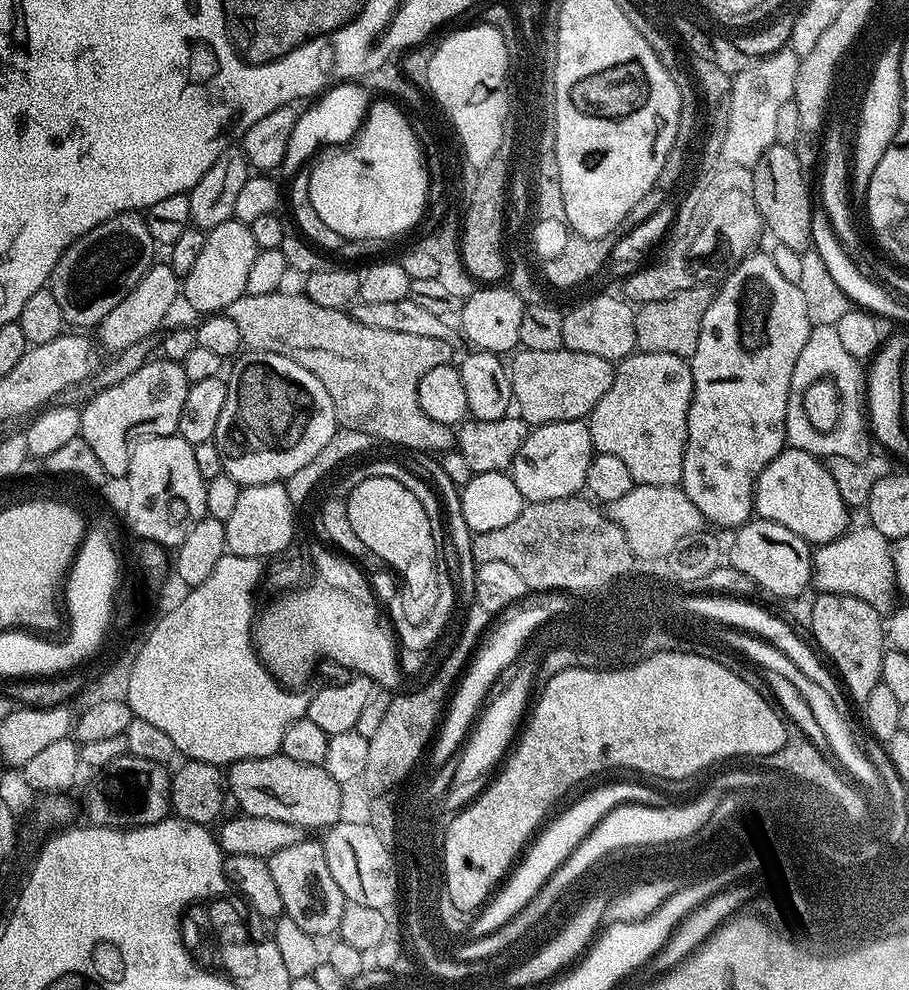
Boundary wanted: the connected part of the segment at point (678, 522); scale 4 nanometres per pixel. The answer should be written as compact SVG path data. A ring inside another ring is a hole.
M635 485L630 494L607 505L606 511L620 527L622 534L626 534L626 542L630 542L630 550L636 560L671 556L678 542L686 538L686 534L699 532L706 524L698 506L694 506L694 502L686 498L683 488L679 486Z

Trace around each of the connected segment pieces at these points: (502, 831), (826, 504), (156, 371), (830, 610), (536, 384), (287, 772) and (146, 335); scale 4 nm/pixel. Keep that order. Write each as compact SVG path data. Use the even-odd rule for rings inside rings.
M656 652L652 656L629 663L627 666L610 666L614 668L583 668L583 666L577 666L570 670L562 670L562 674L554 674L554 678L543 681L542 687L544 689L541 690L540 697L537 700L535 697L530 708L530 715L527 717L520 733L522 742L520 743L520 752L516 752L516 760L512 760L512 764L508 764L508 772L504 772L504 776L500 776L500 784L491 788L487 796L483 796L480 802L476 802L474 806L460 811L466 816L466 822L460 822L458 826L451 828L454 832L446 834L445 850L448 853L449 863L447 881L449 882L450 897L454 904L461 910L476 912L489 899L487 896L492 891L492 894L495 893L501 881L509 875L510 869L517 863L518 857L521 855L522 847L520 848L520 844L527 845L533 839L534 833L545 823L546 817L544 818L544 815L575 784L580 784L583 780L588 780L591 776L606 771L607 768L629 768L632 772L645 772L646 775L657 776L660 780L684 780L687 776L692 776L695 772L700 772L703 768L718 763L719 760L730 759L731 756L761 758L764 755L774 754L775 751L781 750L790 732L787 727L784 728L783 718L768 705L769 697L758 694L757 690L754 690L748 682L744 682L739 677L736 670L728 669L726 665L719 664L717 660L711 656L699 656L698 653L694 652Z
M786 446L770 461L756 480L752 507L761 520L778 522L813 546L829 544L849 529L850 509L838 494L838 485L830 478L827 463L806 450Z
M152 358L134 370L130 378L122 378L122 382L114 386L99 389L96 397L88 405L83 405L80 436L88 443L90 450L94 450L98 462L102 462L105 477L127 477L133 437L177 435L176 427L178 418L182 418L188 385L183 363Z
M822 592L815 598L817 600L812 604L815 647L834 669L843 691L853 701L856 699L856 702L863 702L870 696L870 690L881 684L882 658L886 651L881 609L870 606L870 602L862 602L862 598L850 598L846 594Z
M566 347L558 350L525 348L512 358L510 375L514 408L529 426L584 420L592 415L594 406L598 406L598 398L602 398L612 385L613 361L598 358L598 354L582 354Z
M279 754L267 756L266 758L250 758L249 760L239 760L226 768L226 788L236 799L236 804L241 813L254 818L270 818L278 822L286 822L290 826L298 826L305 830L320 828L327 830L334 824L341 823L340 811L344 808L344 796L342 785L334 782L330 774L319 764L306 766L302 762L294 762L294 758L286 758Z
M153 263L149 272L138 282L138 286L134 286L134 290L130 290L130 294L126 294L126 298L122 298L122 302L118 302L118 306L114 306L114 310L110 310L110 314L106 314L106 318L102 318L102 322L95 329L95 339L105 353L108 351L108 354L115 354L126 346L148 340L156 331L159 333L165 327L164 319L171 314L176 300L178 304L181 299L182 280L171 263L160 263Z

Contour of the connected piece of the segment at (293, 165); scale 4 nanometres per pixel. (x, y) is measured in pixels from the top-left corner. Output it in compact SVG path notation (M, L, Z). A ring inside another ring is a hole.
M342 82L327 89L314 102L317 102L314 106L297 117L293 133L290 134L289 145L286 148L286 157L280 167L281 174L286 175L286 178L295 176L299 168L305 167L313 159L312 154L322 144L342 146L349 142L363 124L371 101L371 91L358 82Z

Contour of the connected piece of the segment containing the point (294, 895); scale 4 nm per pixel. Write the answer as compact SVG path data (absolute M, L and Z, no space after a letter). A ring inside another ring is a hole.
M305 838L294 846L286 846L286 850L278 850L267 857L270 875L278 886L278 895L282 898L284 915L294 918L306 934L323 938L339 929L342 922L342 910L346 903L342 890L338 890L338 882L330 875L330 868L326 866L324 845L319 839Z

